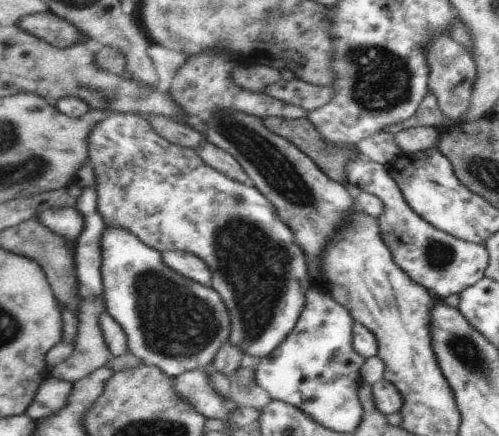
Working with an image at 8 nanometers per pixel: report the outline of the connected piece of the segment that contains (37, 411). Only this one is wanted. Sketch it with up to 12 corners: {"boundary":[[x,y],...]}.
{"boundary":[[50,377],[28,415],[57,416],[69,407],[76,383]]}

